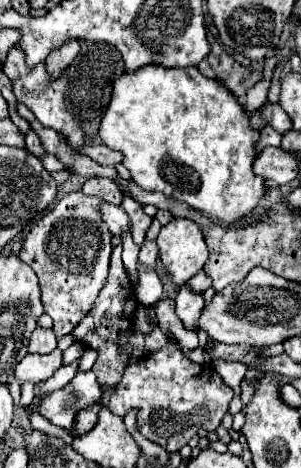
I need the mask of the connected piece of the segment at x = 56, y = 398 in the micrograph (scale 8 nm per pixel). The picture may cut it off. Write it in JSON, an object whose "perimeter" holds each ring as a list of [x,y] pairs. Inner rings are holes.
{"perimeter":[[[79,371],[63,389],[45,395],[38,412],[57,427],[73,433],[77,413],[99,403],[101,397],[103,389],[95,373]]]}

